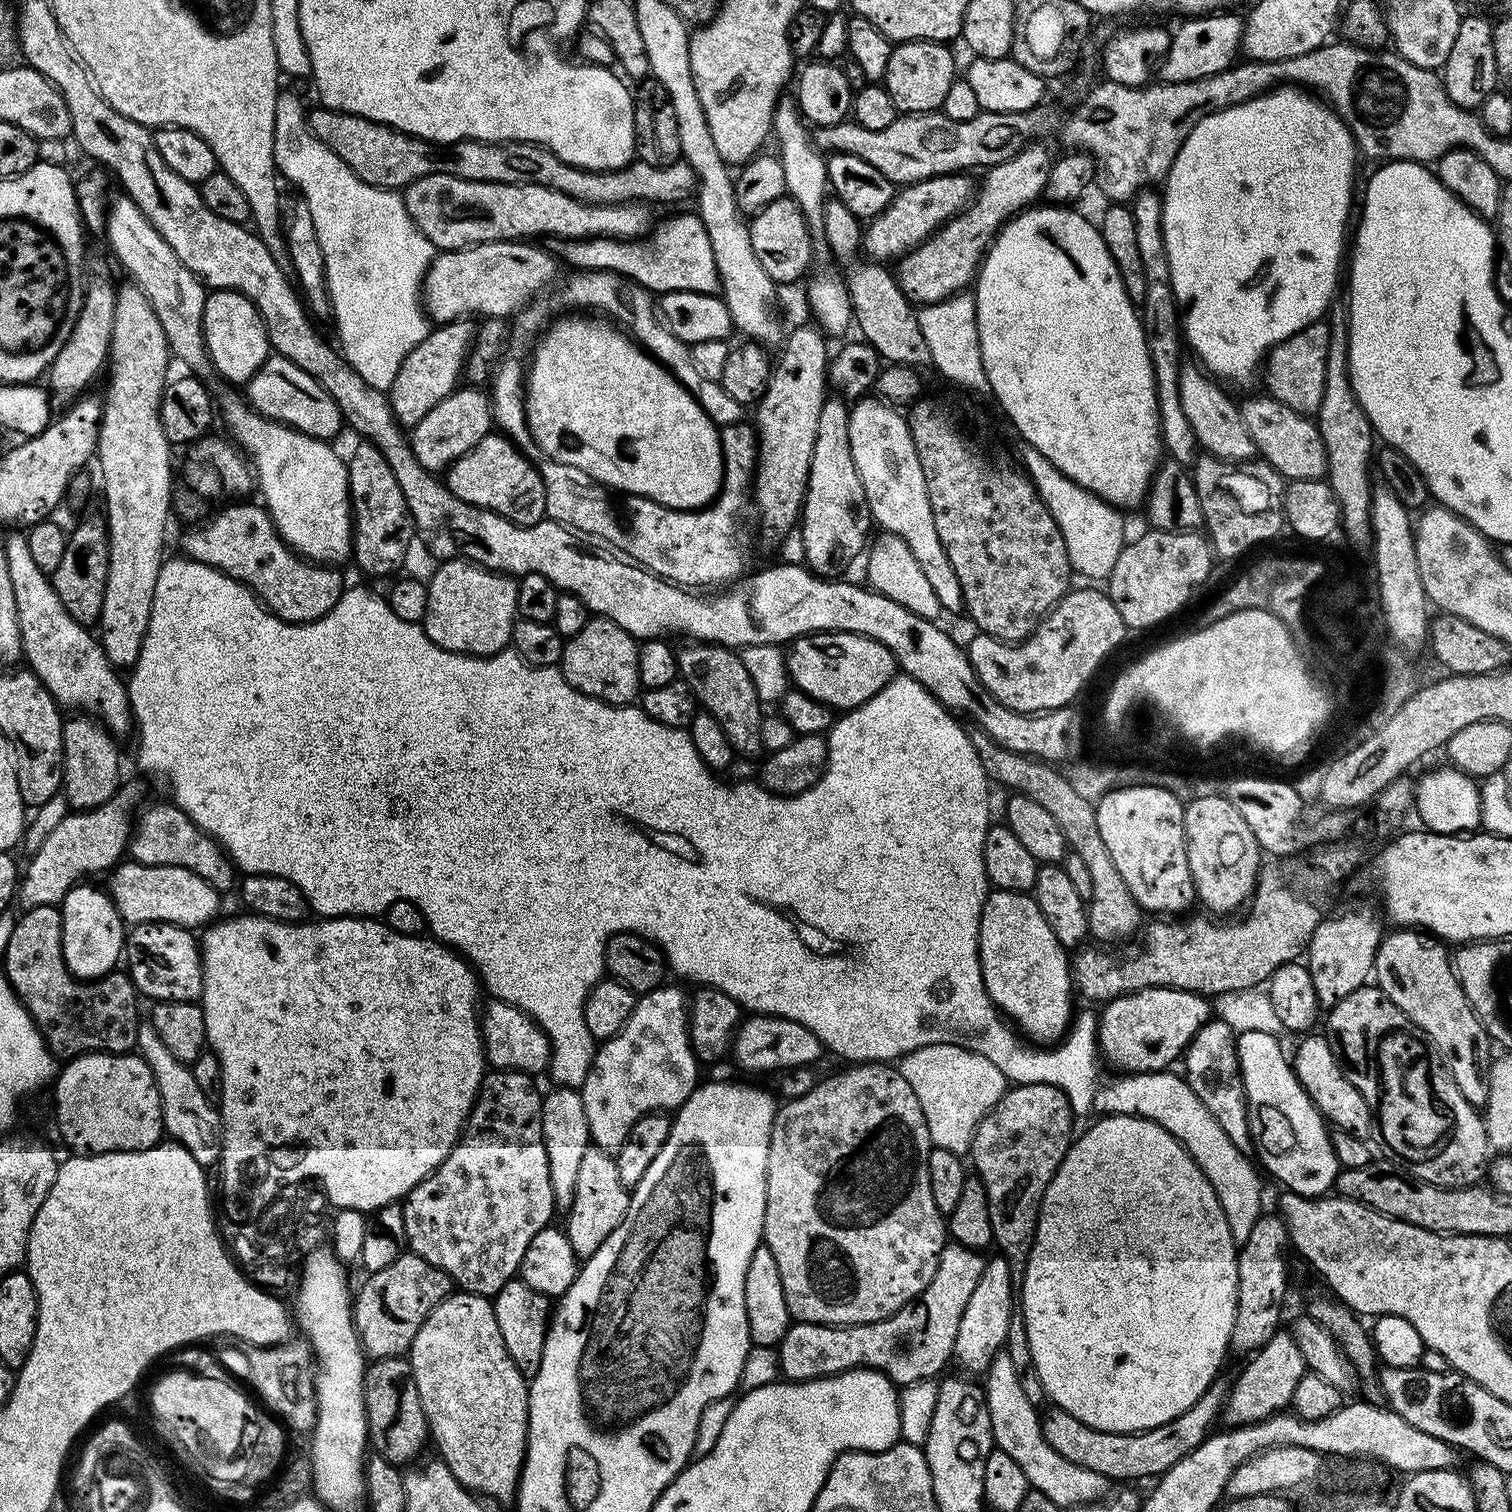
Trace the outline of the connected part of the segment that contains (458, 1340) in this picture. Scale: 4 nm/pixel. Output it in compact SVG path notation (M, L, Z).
M463 1290L449 1294L424 1319L418 1334L414 1334L410 1359L414 1382L418 1386L418 1398L422 1398L422 1410L426 1414L428 1435L431 1443L436 1443L440 1451L437 1452L439 1459L469 1492L496 1502L511 1501L520 1484L524 1451L528 1448L530 1384L518 1366L514 1366L514 1358L506 1354L506 1342L502 1342L502 1330L498 1330L492 1300Z

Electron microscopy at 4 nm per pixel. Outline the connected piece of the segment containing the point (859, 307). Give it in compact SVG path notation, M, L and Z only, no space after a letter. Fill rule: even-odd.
M863 262L864 264L852 264L848 268L848 276L846 275L846 283L848 286L848 297L852 299L852 314L854 317L855 327L860 327L860 332L863 339L868 343L868 345L874 349L875 352L880 356L881 361L887 362L888 364L910 364L913 368L920 370L923 369L923 364L926 366L932 364L932 358L930 350L927 348L926 340L923 338L922 327L919 325L919 318L917 316L917 309L914 307L913 301L909 300L908 295L900 289L900 281L895 275L892 276L887 272L885 265L880 262Z

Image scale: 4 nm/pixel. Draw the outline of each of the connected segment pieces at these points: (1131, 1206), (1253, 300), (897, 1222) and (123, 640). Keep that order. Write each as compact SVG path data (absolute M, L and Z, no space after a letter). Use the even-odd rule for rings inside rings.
M1108 1114L1100 1118L1097 1124L1090 1125L1079 1136L1080 1133L1068 1144L1068 1153L1062 1158L1062 1162L1058 1166L1058 1170L1046 1190L1044 1201L1040 1204L1040 1217L1038 1218L1038 1226L1036 1227L1036 1241L1032 1247L1031 1254L1028 1255L1028 1265L1024 1271L1024 1288L1018 1297L1024 1307L1024 1322L1026 1337L1029 1338L1030 1354L1032 1355L1032 1368L1036 1376L1040 1379L1042 1387L1044 1387L1047 1399L1055 1407L1066 1410L1066 1414L1074 1414L1074 1418L1078 1418L1078 1422L1086 1422L1086 1426L1094 1426L1094 1430L1106 1430L1107 1432L1141 1432L1147 1428L1162 1426L1162 1422L1170 1422L1174 1418L1178 1418L1178 1414L1190 1410L1194 1406L1194 1402L1198 1402L1198 1398L1202 1398L1202 1394L1209 1388L1212 1381L1217 1379L1219 1372L1216 1371L1219 1370L1220 1363L1224 1360L1224 1355L1229 1355L1230 1345L1232 1343L1232 1331L1234 1330L1234 1318L1236 1317L1236 1295L1238 1294L1238 1262L1236 1261L1238 1245L1234 1237L1230 1234L1230 1222L1226 1222L1226 1214L1214 1194L1214 1186L1210 1186L1206 1174L1202 1174L1202 1170L1196 1165L1194 1158L1190 1158L1187 1150L1170 1133L1162 1130L1162 1126L1158 1126L1149 1120L1144 1120L1140 1116L1117 1116L1115 1114Z
M1281 86L1273 88L1271 92L1254 98L1245 104L1239 104L1233 108L1227 108L1221 112L1210 114L1206 118L1202 118L1202 122L1198 122L1198 126L1194 126L1194 130L1190 130L1190 138L1186 138L1186 142L1182 146L1182 150L1178 150L1178 158L1174 162L1172 169L1168 171L1166 179L1162 184L1162 195L1164 197L1164 213L1162 214L1162 226L1164 227L1164 237L1166 238L1166 254L1170 262L1170 278L1172 279L1172 293L1176 296L1176 302L1179 311L1182 313L1182 336L1190 347L1196 351L1195 359L1213 377L1219 378L1221 381L1233 380L1236 384L1248 384L1252 380L1252 371L1256 367L1261 367L1262 361L1267 357L1268 353L1281 344L1286 338L1290 338L1294 333L1300 332L1307 324L1315 324L1321 319L1320 316L1328 308L1328 303L1332 300L1332 295L1336 292L1336 279L1340 276L1340 259L1345 259L1346 248L1344 252L1344 231L1348 228L1348 215L1352 212L1352 183L1356 180L1356 156L1358 157L1358 149L1356 139L1352 136L1352 131L1344 125L1344 120L1335 112L1319 95L1313 94L1311 91L1305 90L1300 86Z
M856 1062L845 1072L817 1079L816 1085L806 1094L793 1100L785 1099L777 1107L772 1123L770 1154L766 1162L766 1214L764 1215L763 1247L774 1254L778 1262L778 1275L782 1277L782 1294L786 1294L786 1306L793 1321L802 1324L869 1324L893 1316L902 1306L917 1299L934 1270L938 1270L938 1258L946 1243L946 1220L934 1206L934 1194L930 1194L930 1150L934 1147L926 1117L918 1104L918 1097L899 1070L884 1062Z
M129 286L116 293L114 326L108 343L106 376L108 389L102 395L100 437L96 443L96 456L100 460L100 476L104 479L104 512L108 530L108 577L106 594L102 598L102 614L98 625L98 639L106 658L117 670L131 669L142 650L144 635L150 622L154 602L154 586L158 583L158 570L166 559L164 531L168 528L168 512L174 508L172 492L172 452L160 421L160 399L169 379L170 349L166 330L158 322L158 314L150 306L141 288Z

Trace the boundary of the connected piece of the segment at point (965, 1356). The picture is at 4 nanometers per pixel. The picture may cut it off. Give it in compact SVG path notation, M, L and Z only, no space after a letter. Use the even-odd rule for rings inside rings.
M999 1254L993 1255L993 1260L989 1259L987 1263L985 1263L984 1269L982 1270L982 1278L978 1278L978 1286L974 1286L974 1294L970 1294L970 1302L966 1302L966 1310L962 1310L962 1322L958 1322L958 1338L954 1342L954 1350L952 1351L952 1355L954 1357L955 1363L960 1363L965 1373L968 1374L976 1374L972 1372L980 1372L980 1374L987 1373L988 1368L994 1362L994 1358L1000 1351L1005 1347L1007 1342L1007 1330L1010 1325L1010 1314L1012 1312L1012 1301L1014 1297L1011 1294L1011 1272L1010 1272L1010 1262L1006 1257L1001 1256Z

